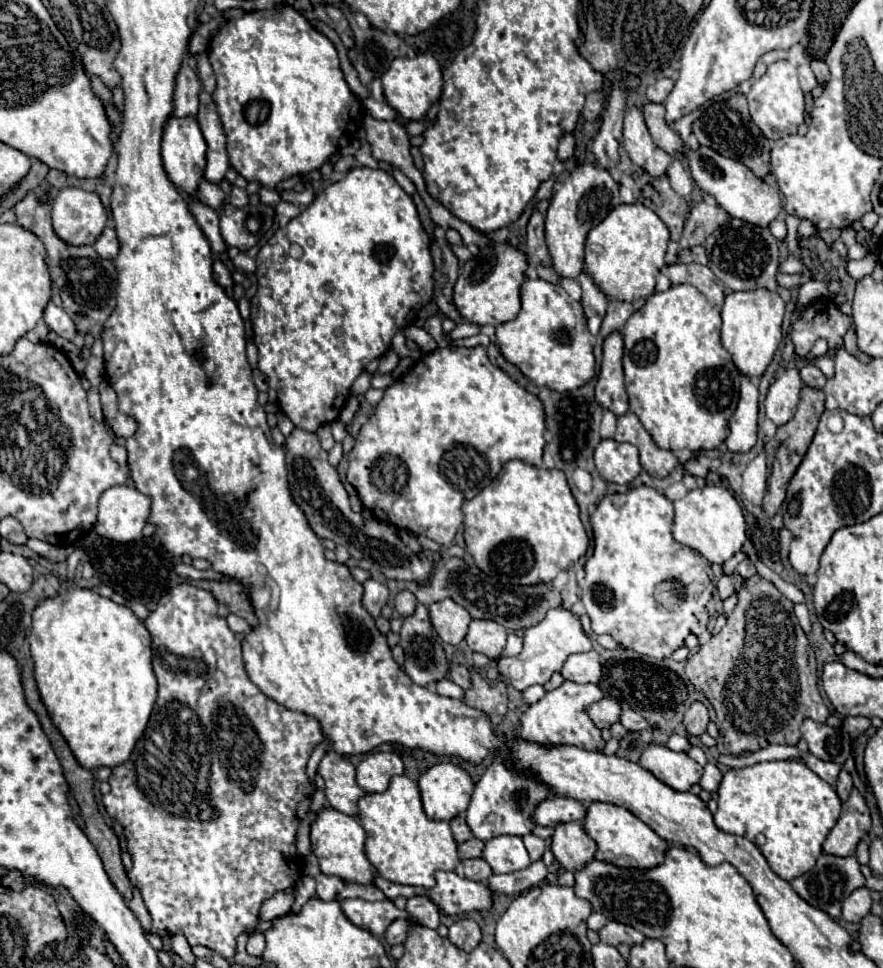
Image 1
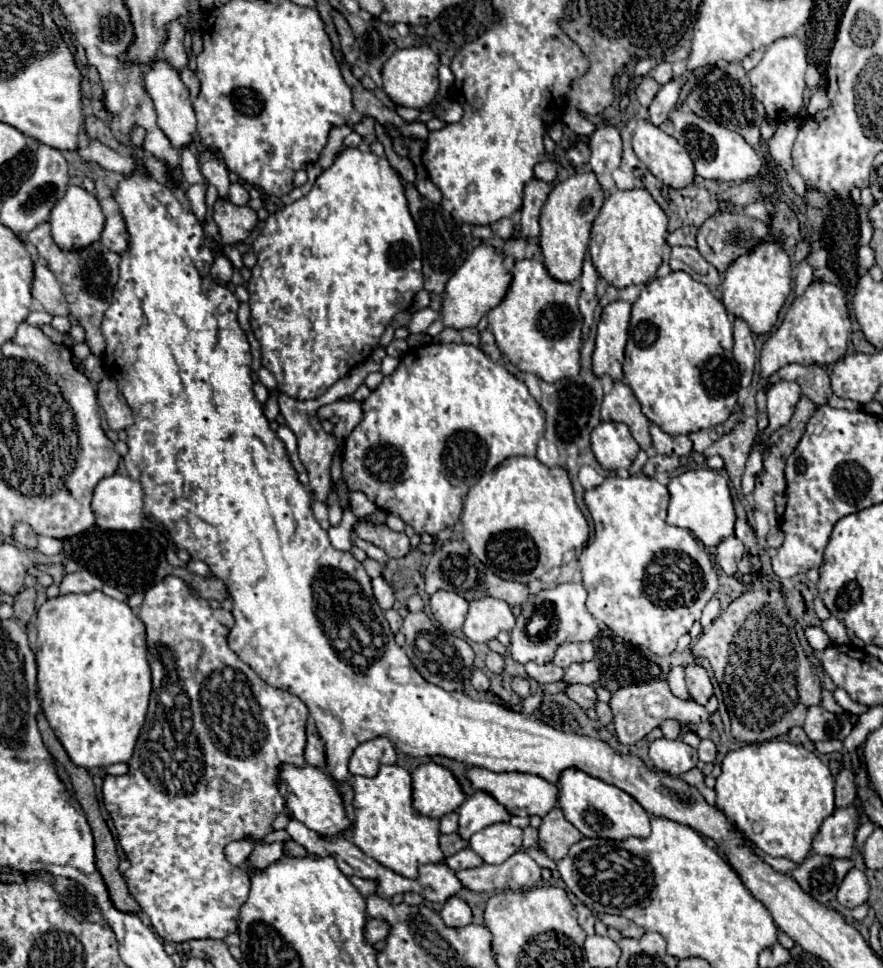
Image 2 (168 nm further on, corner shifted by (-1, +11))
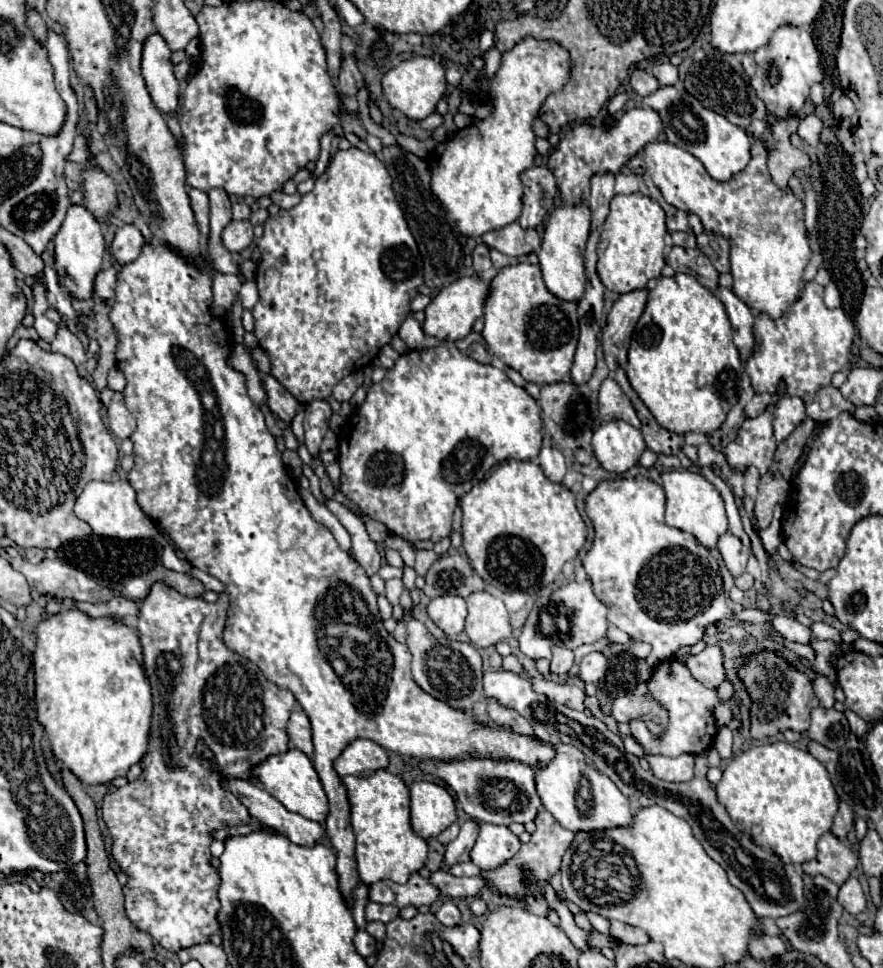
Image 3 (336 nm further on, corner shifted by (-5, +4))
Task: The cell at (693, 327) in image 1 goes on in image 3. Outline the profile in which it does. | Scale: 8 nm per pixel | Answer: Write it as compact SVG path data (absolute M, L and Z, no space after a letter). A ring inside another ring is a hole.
M676 273L672 277L660 277L648 295L642 317L636 323L626 365L626 375L634 391L640 395L656 421L664 429L678 435L690 431L708 435L720 429L728 411L738 403L742 371L744 365L736 345L732 343L732 327L728 323L724 303L720 303L720 299L710 289L700 285L692 275Z

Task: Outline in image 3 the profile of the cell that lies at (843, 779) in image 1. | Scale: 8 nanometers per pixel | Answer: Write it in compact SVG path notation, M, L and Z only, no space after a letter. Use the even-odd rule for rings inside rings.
M840 801L840 809L838 809L836 817L834 817L834 825L832 825L830 833L834 837L838 837L840 841L844 841L852 827L854 827L854 811L848 807L848 803Z

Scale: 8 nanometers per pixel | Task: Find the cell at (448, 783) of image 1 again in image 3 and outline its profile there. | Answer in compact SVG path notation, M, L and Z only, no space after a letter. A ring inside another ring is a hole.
M428 781L410 787L410 825L418 837L436 837L454 821L456 805L444 787Z

